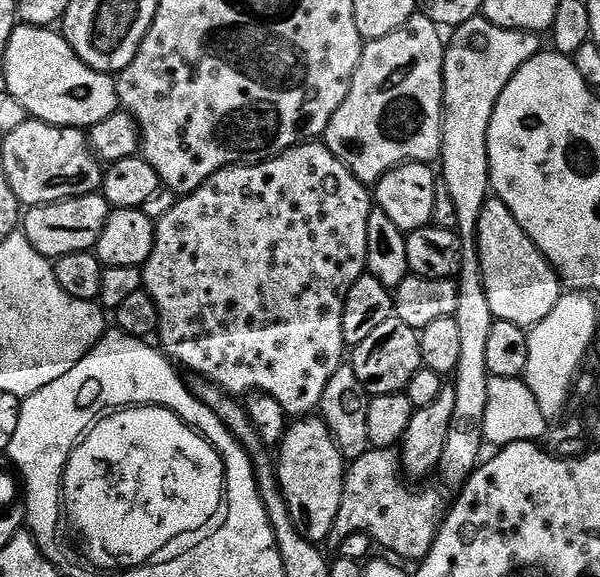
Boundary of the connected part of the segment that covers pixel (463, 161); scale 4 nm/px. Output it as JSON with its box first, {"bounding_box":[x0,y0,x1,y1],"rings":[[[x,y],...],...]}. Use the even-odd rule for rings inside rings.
{"bounding_box":[439,16,542,487],"rings":[[[484,16],[472,17],[462,25],[452,30],[453,38],[448,38],[445,46],[445,62],[443,63],[443,95],[445,96],[445,115],[441,128],[441,156],[439,158],[440,176],[443,178],[443,189],[449,192],[449,201],[453,204],[453,213],[457,216],[456,232],[461,234],[463,247],[463,263],[461,272],[455,280],[459,291],[459,307],[453,312],[453,318],[459,323],[460,350],[459,363],[455,374],[455,415],[451,419],[451,427],[447,431],[447,443],[443,451],[443,459],[439,466],[439,477],[449,485],[460,487],[469,480],[473,470],[477,468],[481,457],[483,436],[481,421],[487,406],[487,383],[490,377],[487,371],[487,338],[494,323],[491,303],[487,303],[487,291],[483,283],[483,271],[479,263],[477,250],[477,224],[486,201],[491,197],[491,182],[489,179],[489,152],[487,139],[495,107],[499,103],[499,95],[511,83],[511,79],[535,54],[542,52],[542,38],[536,33],[524,33],[518,29],[495,27],[495,23],[485,20]]]}

